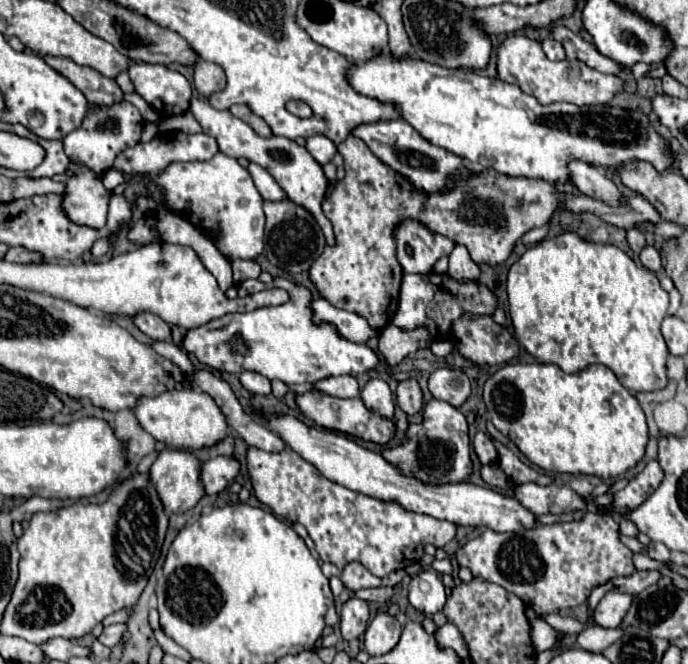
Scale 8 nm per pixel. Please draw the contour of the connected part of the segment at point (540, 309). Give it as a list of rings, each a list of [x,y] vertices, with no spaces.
[[[572,231],[560,233],[552,239],[544,239],[532,247],[526,249],[526,253],[510,267],[508,271],[508,303],[510,303],[510,317],[512,317],[512,325],[514,325],[514,333],[518,337],[518,341],[522,343],[522,347],[536,359],[540,359],[542,363],[554,363],[558,365],[562,371],[566,373],[576,373],[582,369],[588,369],[590,365],[606,365],[608,369],[612,369],[618,377],[618,381],[632,393],[638,391],[658,391],[662,387],[666,387],[668,379],[666,379],[666,357],[668,357],[668,347],[662,339],[660,333],[660,325],[666,317],[668,311],[668,293],[660,287],[660,281],[654,273],[650,273],[646,267],[636,265],[622,249],[614,247],[614,245],[590,245],[590,241],[582,241],[582,237],[578,237]]]

